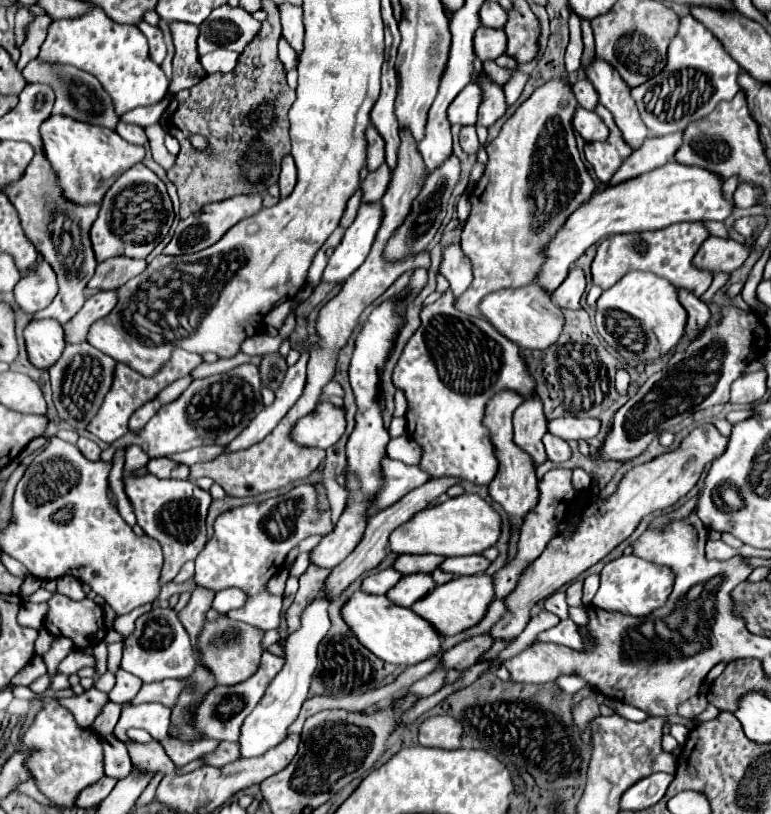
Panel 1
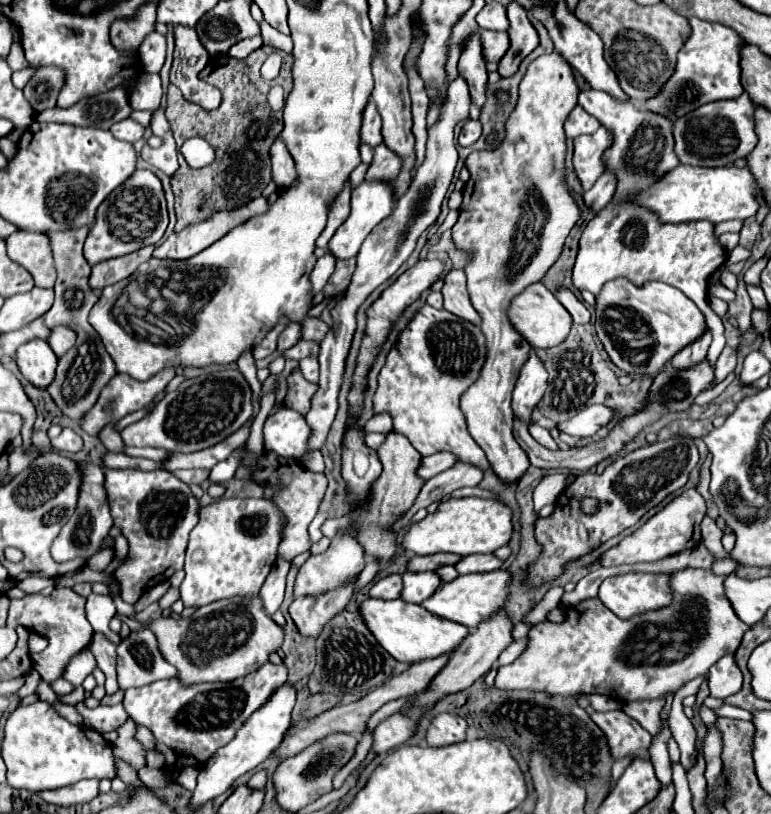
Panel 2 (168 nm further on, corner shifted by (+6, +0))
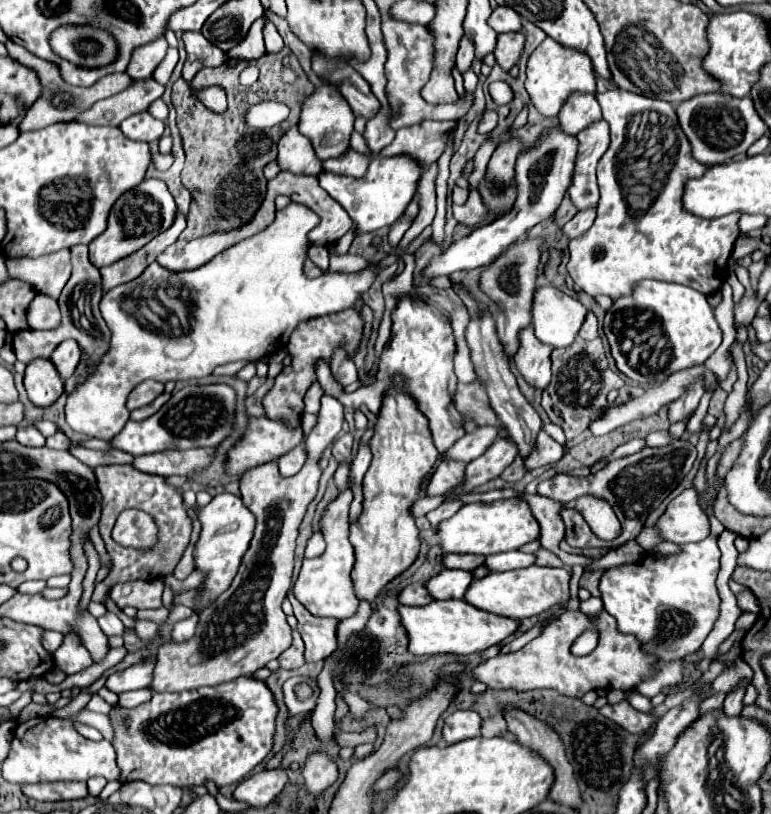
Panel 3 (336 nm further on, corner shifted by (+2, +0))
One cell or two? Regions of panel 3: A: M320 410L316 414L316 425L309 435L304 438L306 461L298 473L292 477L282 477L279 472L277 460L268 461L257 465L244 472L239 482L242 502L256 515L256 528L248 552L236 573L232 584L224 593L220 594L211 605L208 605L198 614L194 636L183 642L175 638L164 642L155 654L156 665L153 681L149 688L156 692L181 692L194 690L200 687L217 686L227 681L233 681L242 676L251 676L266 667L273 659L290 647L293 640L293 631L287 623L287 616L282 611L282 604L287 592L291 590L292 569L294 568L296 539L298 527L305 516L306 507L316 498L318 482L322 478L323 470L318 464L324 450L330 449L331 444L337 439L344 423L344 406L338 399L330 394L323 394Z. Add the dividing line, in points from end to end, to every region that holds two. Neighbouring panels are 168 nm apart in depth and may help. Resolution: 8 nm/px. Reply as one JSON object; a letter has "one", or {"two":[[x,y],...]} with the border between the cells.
{"A":"one"}

